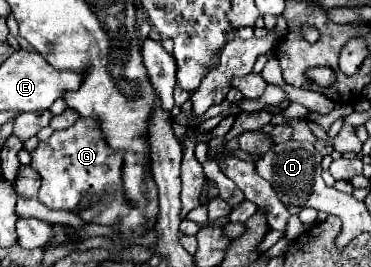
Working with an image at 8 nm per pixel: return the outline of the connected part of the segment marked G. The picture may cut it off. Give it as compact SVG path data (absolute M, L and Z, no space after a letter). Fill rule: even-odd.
M77 119L75 125L63 131L53 131L49 141L39 143L37 149L31 153L31 167L41 177L39 187L39 201L49 209L65 209L79 215L85 223L99 223L99 225L113 225L117 223L119 215L125 215L129 205L125 203L123 189L121 189L121 169L123 157L119 151L113 151L93 119Z

